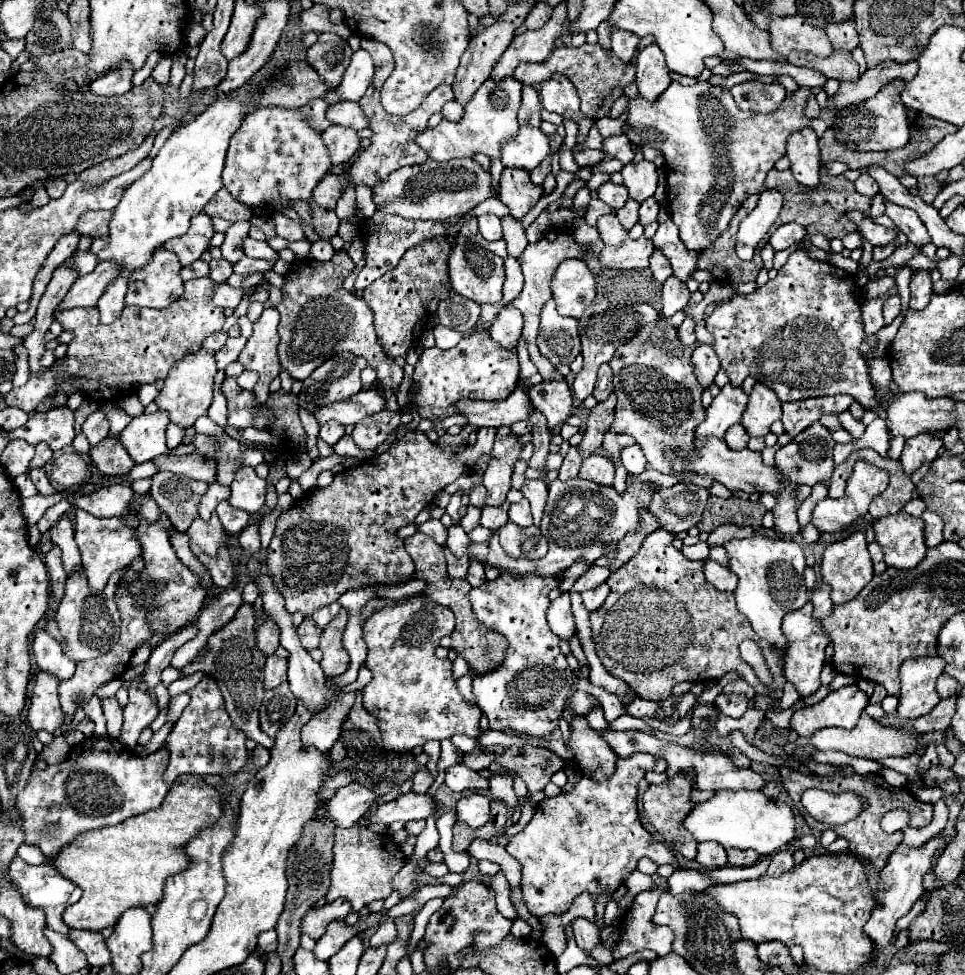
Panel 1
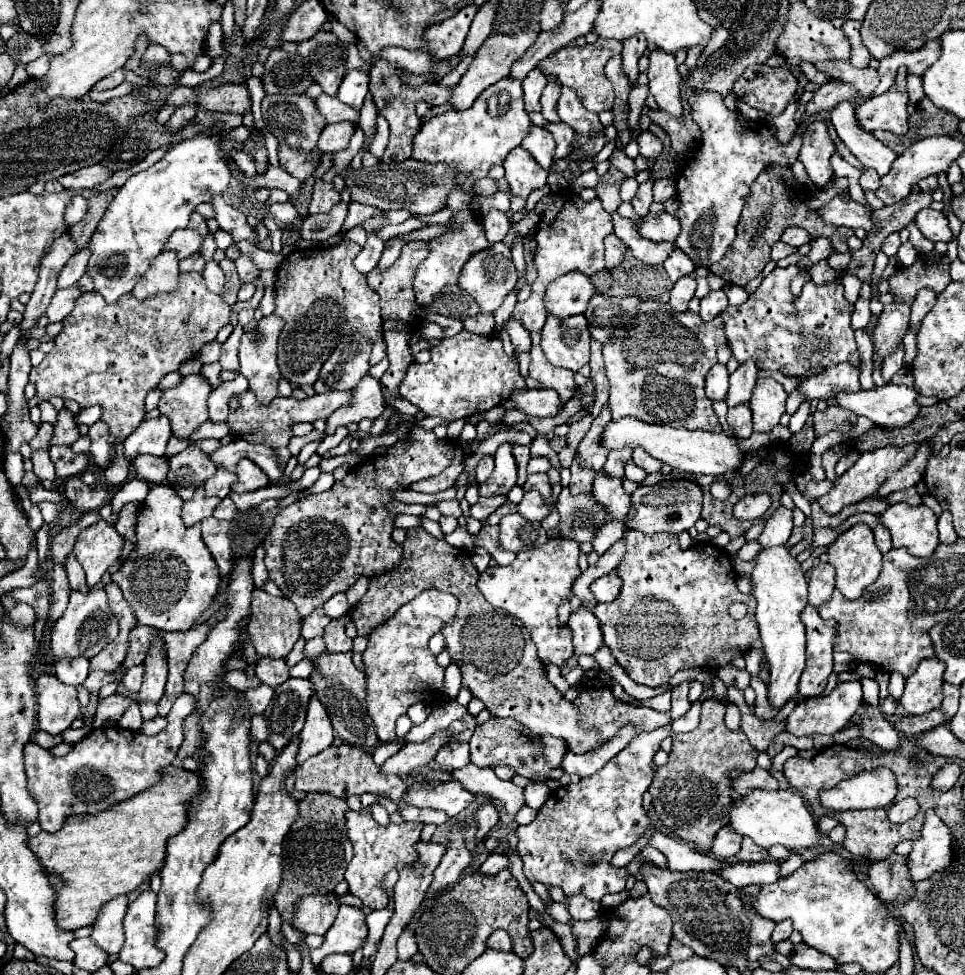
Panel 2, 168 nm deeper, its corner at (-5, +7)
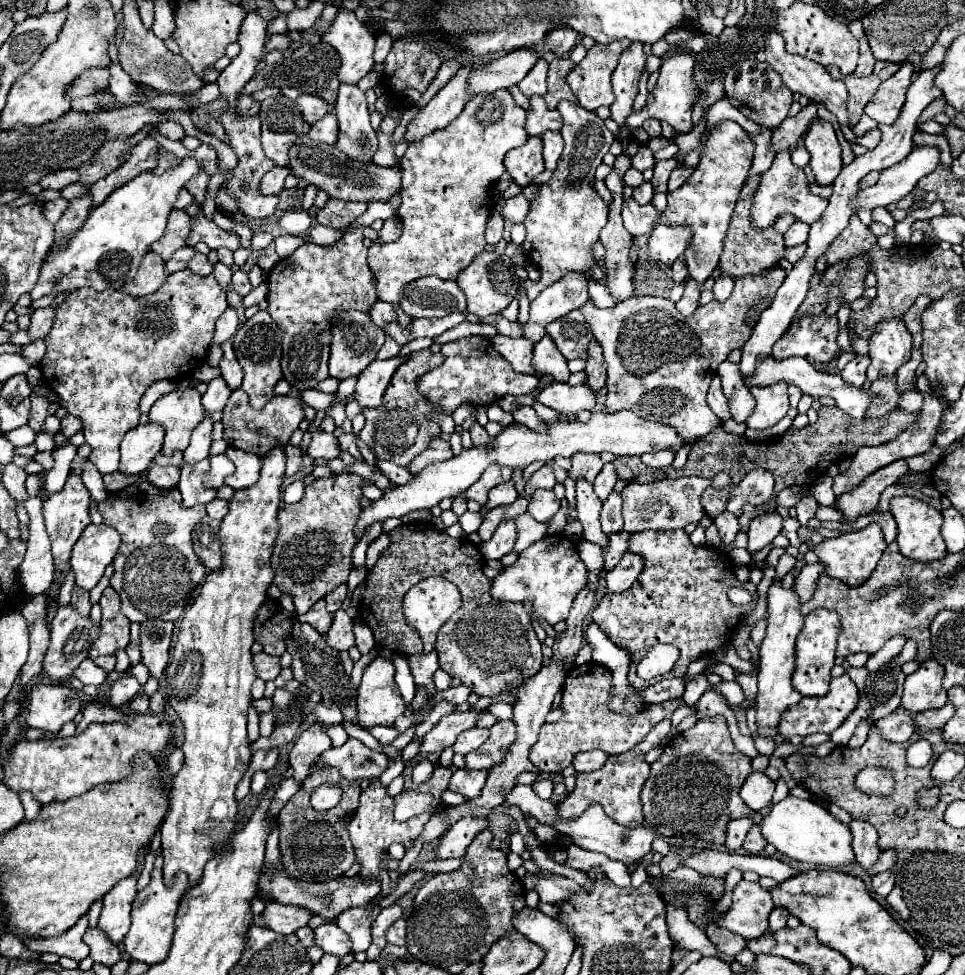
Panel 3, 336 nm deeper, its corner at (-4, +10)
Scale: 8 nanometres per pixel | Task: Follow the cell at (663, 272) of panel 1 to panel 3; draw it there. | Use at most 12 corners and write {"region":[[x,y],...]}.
{"region":[[684,256],[672,266],[672,280],[682,284],[688,278]]}

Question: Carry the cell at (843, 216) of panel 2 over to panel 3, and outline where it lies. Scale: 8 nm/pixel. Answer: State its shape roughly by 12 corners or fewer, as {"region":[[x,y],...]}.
{"region":[[790,152],[760,176],[752,226],[762,232],[780,214],[814,224],[826,198],[814,196]]}

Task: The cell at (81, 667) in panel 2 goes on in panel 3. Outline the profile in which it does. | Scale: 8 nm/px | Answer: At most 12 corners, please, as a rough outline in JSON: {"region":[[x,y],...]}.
{"region":[[90,658],[76,668],[82,684],[102,686],[108,678]]}

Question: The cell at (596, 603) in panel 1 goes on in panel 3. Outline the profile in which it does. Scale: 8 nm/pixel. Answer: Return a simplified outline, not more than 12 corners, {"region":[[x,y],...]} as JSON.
{"region":[[624,552],[606,572],[608,592],[624,592],[644,570],[644,556]]}

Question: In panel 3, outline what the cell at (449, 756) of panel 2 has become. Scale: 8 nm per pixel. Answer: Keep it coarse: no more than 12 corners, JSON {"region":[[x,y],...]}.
{"region":[[470,728],[458,736],[452,748],[468,754],[490,736],[488,728]]}

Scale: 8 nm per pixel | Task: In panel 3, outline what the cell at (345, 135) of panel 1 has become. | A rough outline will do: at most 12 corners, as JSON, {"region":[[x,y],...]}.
{"region":[[326,114],[310,126],[308,136],[322,144],[334,144],[338,120]]}

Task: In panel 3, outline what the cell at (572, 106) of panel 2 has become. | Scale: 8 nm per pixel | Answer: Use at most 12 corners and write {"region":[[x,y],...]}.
{"region":[[562,100],[566,146],[524,220],[542,274],[604,272],[592,246],[608,222],[594,170],[614,142],[596,112]]}

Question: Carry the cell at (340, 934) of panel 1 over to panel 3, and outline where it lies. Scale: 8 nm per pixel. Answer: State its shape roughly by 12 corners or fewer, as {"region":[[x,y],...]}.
{"region":[[374,906],[350,908],[338,926],[352,938],[352,952],[368,950]]}

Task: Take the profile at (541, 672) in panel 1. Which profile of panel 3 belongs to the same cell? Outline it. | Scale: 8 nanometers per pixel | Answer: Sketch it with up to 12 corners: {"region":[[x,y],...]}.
{"region":[[546,536],[492,580],[492,598],[568,618],[588,570],[576,542]]}

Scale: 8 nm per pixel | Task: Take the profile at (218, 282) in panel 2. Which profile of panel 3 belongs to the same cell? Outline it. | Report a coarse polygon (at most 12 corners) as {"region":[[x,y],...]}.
{"region":[[200,252],[192,256],[188,268],[202,276],[212,274],[214,266]]}

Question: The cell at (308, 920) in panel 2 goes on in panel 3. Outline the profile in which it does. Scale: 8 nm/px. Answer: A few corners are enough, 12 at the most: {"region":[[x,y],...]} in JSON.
{"region":[[268,902],[264,926],[294,934],[312,914],[306,908]]}

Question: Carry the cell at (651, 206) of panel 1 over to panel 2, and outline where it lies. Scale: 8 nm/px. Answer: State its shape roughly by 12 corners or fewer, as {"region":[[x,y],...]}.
{"region":[[675,179],[653,183],[653,201],[665,203],[675,195]]}

